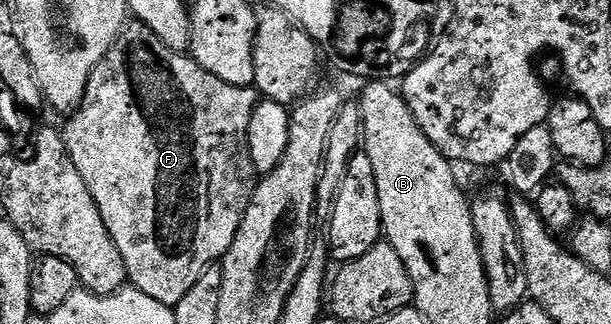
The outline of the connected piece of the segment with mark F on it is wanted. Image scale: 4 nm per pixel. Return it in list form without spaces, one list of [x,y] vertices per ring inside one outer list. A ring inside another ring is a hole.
[[[134,20],[126,24],[121,34],[117,36],[117,42],[107,51],[107,55],[91,71],[91,79],[85,88],[85,94],[80,105],[72,110],[69,122],[63,128],[65,146],[79,171],[83,175],[83,183],[91,191],[95,203],[99,207],[99,215],[103,215],[103,223],[115,239],[115,247],[123,255],[123,261],[127,267],[128,284],[134,289],[143,291],[143,295],[151,295],[159,303],[170,307],[176,307],[179,299],[199,283],[199,275],[211,265],[216,265],[224,258],[225,252],[235,243],[235,235],[239,231],[239,223],[243,223],[243,215],[247,215],[247,207],[257,190],[259,171],[253,165],[251,151],[249,150],[249,128],[253,112],[257,110],[259,94],[253,87],[235,87],[231,83],[223,83],[211,71],[207,71],[192,56],[185,53],[177,53],[151,27],[147,27],[142,21]]]

